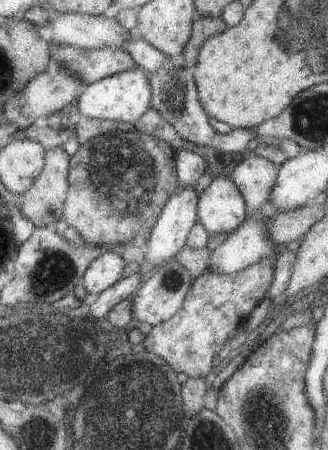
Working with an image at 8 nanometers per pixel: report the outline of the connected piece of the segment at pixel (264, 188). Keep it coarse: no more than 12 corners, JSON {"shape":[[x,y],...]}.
{"shape":[[251,154],[232,171],[247,217],[270,197],[279,167]]}

